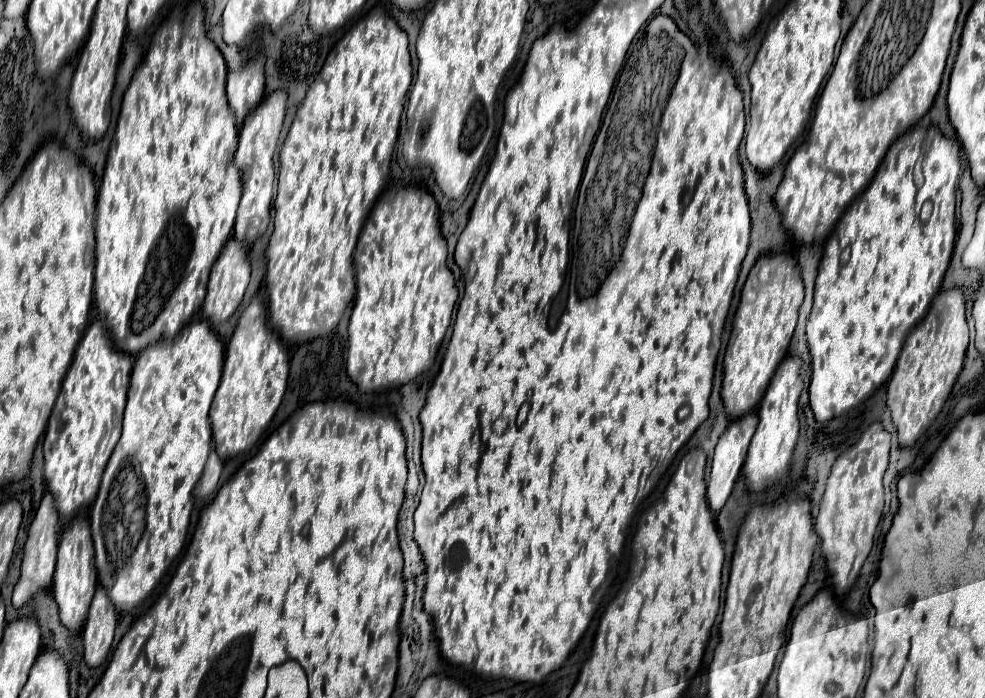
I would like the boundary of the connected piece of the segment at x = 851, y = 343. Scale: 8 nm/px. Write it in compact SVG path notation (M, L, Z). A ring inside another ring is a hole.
M915 127L915 129L907 131L903 137L899 137L899 139L889 147L889 151L887 151L887 155L885 155L883 161L889 161L889 163L881 163L881 165L879 165L879 169L877 169L871 185L869 185L867 191L863 193L863 197L865 197L865 201L867 201L867 213L865 213L865 219L863 219L863 227L861 227L857 239L851 241L851 245L849 245L849 247L851 247L851 259L849 259L847 265L843 265L843 267L839 269L839 277L837 277L837 281L835 281L835 285L833 285L833 293L831 293L831 295L827 295L827 293L819 295L819 277L817 277L817 283L815 283L815 303L813 303L809 321L807 321L807 345L809 345L811 369L813 369L811 387L809 387L809 399L811 399L811 409L813 409L813 413L815 413L815 419L817 419L819 423L825 423L825 421L829 421L829 419L833 419L833 417L839 417L841 413L845 413L845 411L849 411L851 407L859 405L859 403L865 401L877 387L881 387L881 385L889 379L889 375L891 375L891 371L893 371L893 367L895 367L895 361L897 361L897 357L899 357L899 351L901 351L901 347L903 347L903 341L905 341L909 329L911 329L919 319L923 319L923 315L927 313L927 309L929 309L929 305L931 305L931 299L935 297L935 293L937 293L939 287L941 287L941 281L943 281L943 275L945 275L945 271L947 271L947 265L949 265L949 259L951 259L951 253L953 253L953 245L955 245L955 233L957 233L957 229L955 229L955 189L957 189L957 187L955 187L955 185L957 185L957 181L959 181L959 171L961 171L961 163L959 163L959 143L953 141L953 139L943 137L941 133L935 133L933 137L929 137L929 135L927 135L927 129ZM921 151L923 151L923 163L921 163L921 167L923 167L925 183L923 183L921 187L917 187L917 185L913 183L913 167L915 167L915 161L921 157ZM925 201L931 201L931 203L933 203L933 215L931 215L929 223L921 223L921 221L919 221L919 211L921 211L921 205L923 205Z

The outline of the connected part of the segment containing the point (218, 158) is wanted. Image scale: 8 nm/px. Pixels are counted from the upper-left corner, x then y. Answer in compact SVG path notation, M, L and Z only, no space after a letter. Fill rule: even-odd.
M195 1L184 15L177 11L172 12L155 33L143 63L133 73L133 79L123 95L115 137L109 147L105 173L103 173L103 181L101 181L99 195L97 195L97 221L95 221L97 245L95 245L95 285L93 285L95 305L97 305L99 315L107 321L117 347L121 347L121 351L129 351L131 355L139 353L149 343L155 343L157 339L161 339L163 333L165 333L165 339L173 339L173 335L177 331L181 331L181 327L185 327L185 323L189 323L193 313L201 307L211 265L215 263L221 247L225 245L225 241L231 235L231 229L235 223L235 211L237 211L241 191L243 191L241 171L233 163L239 129L235 123L235 115L233 115L233 111L229 111L229 103L225 97L227 65L225 65L221 51L205 35L207 31L203 25L203 17L205 17L205 7L201 1Z

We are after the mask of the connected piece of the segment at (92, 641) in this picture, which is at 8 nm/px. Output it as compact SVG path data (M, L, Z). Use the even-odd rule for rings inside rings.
M97 587L83 627L85 663L89 667L99 667L107 659L107 653L113 643L115 625L117 625L117 615L115 607L109 601L107 589Z

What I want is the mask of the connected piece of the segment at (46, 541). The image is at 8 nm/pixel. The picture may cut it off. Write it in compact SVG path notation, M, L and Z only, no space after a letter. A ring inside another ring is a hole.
M45 493L39 509L35 513L35 519L31 521L29 533L27 533L27 543L23 549L23 563L21 563L21 579L13 591L13 605L15 607L21 607L37 591L45 589L51 583L51 577L55 571L55 557L57 557L57 539L59 539L59 515L55 509L55 499L51 493Z

